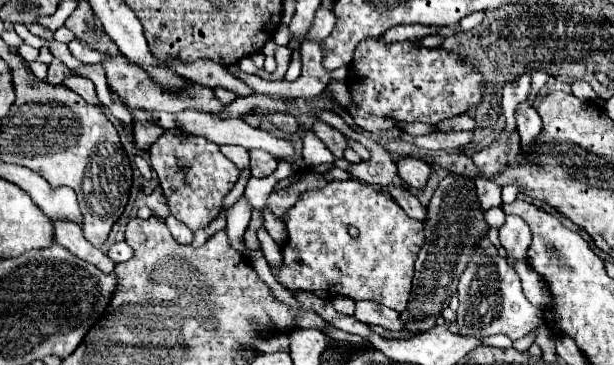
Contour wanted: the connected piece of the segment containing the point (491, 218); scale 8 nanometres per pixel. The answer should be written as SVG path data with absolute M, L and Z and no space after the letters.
M491 207L487 213L487 221L489 221L489 227L501 227L503 221L505 221L505 213L501 211L501 207Z

